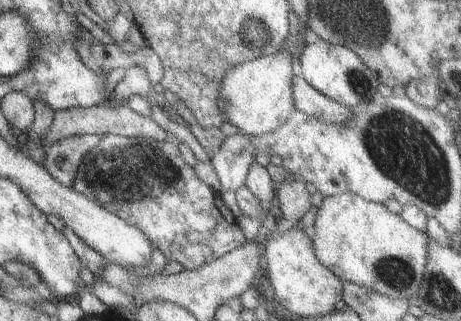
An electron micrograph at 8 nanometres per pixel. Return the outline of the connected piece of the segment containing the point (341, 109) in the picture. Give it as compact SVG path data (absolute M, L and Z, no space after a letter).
M298 72L292 78L291 90L295 111L301 111L303 114L324 123L333 124L343 124L352 117L348 106L337 104L311 88Z

